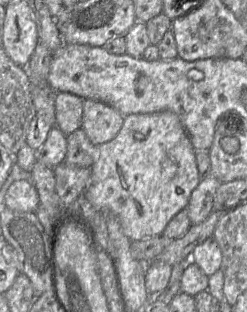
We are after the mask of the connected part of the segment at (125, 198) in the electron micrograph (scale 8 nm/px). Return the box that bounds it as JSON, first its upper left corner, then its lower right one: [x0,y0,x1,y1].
[84,111,202,241]

